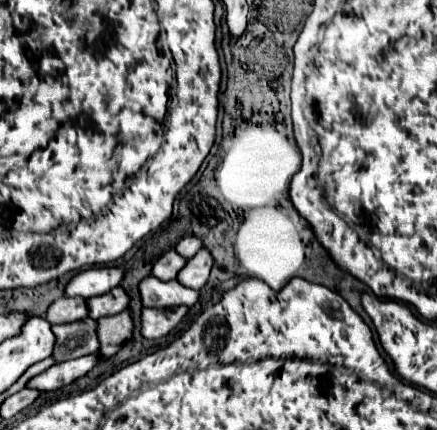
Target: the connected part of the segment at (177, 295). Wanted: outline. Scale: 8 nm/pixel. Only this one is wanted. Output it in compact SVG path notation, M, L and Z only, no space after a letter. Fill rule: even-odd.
M153 276L143 278L143 282L139 284L139 296L145 308L173 308L173 306L191 308L199 298L197 290L189 290L181 286L177 280L159 282Z

